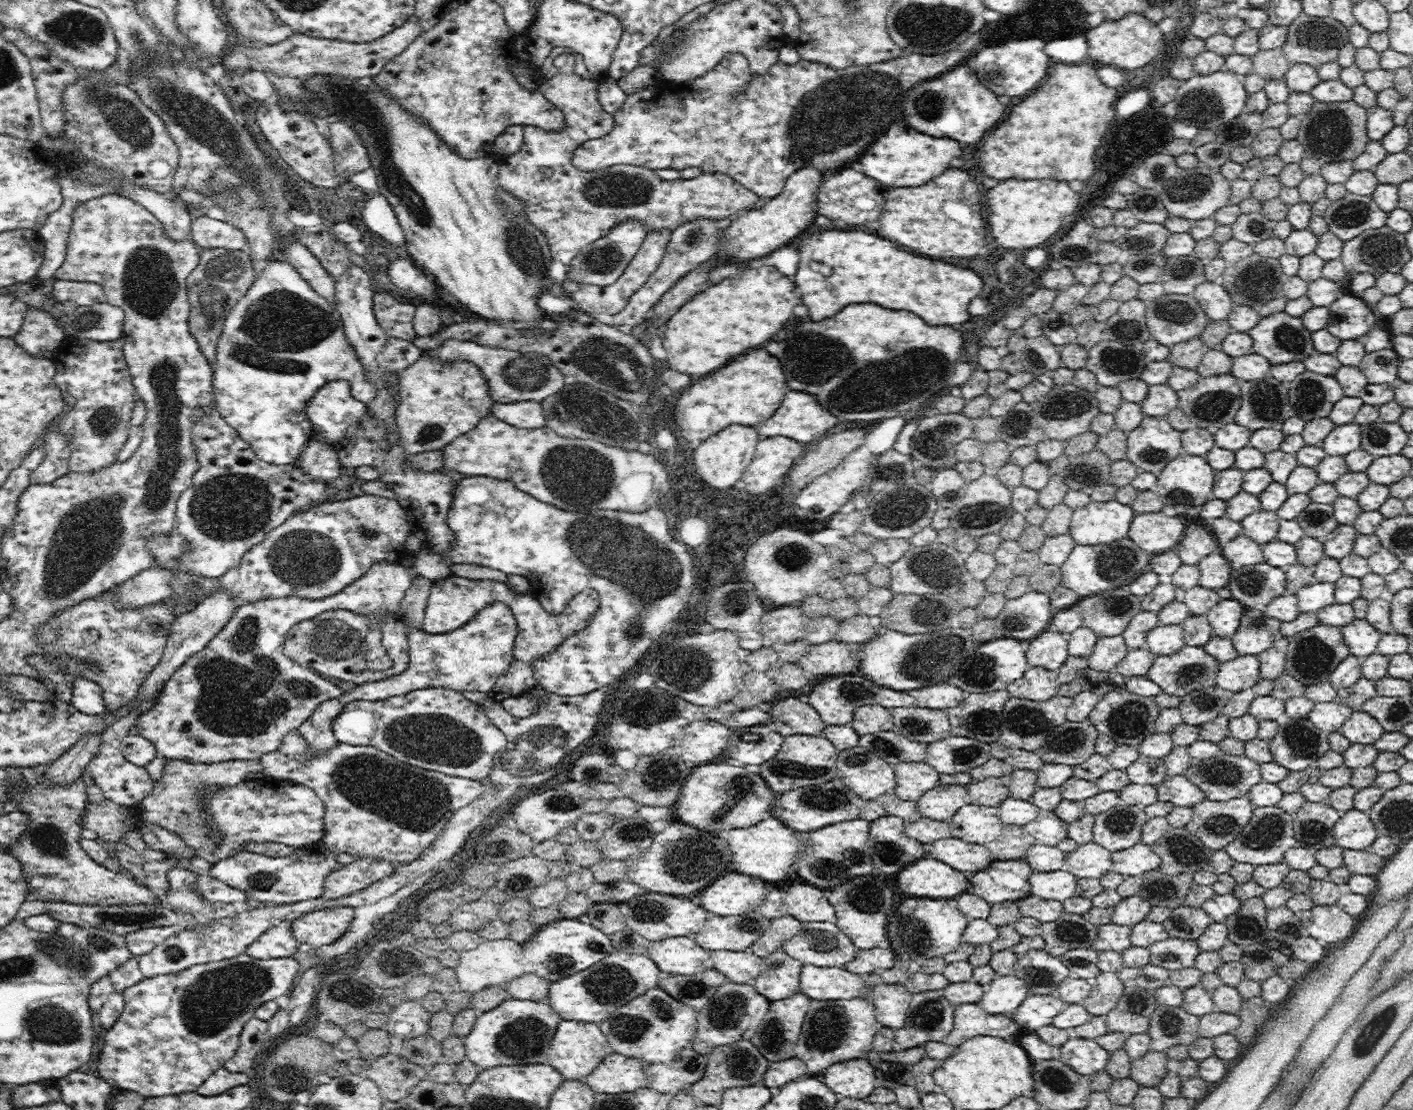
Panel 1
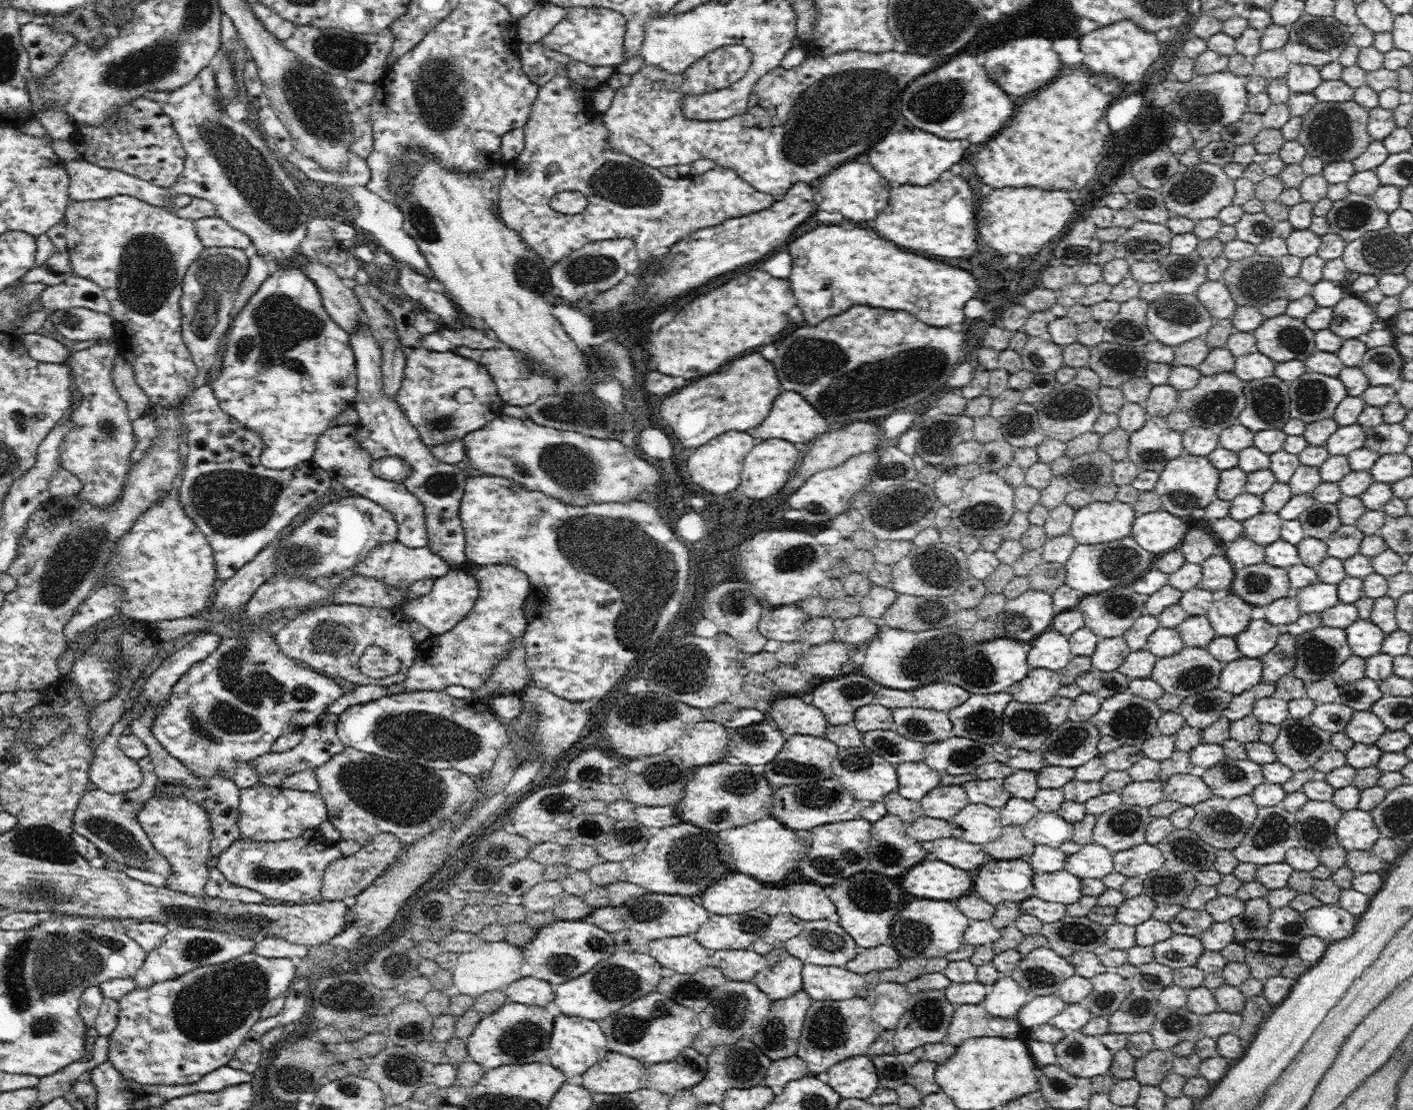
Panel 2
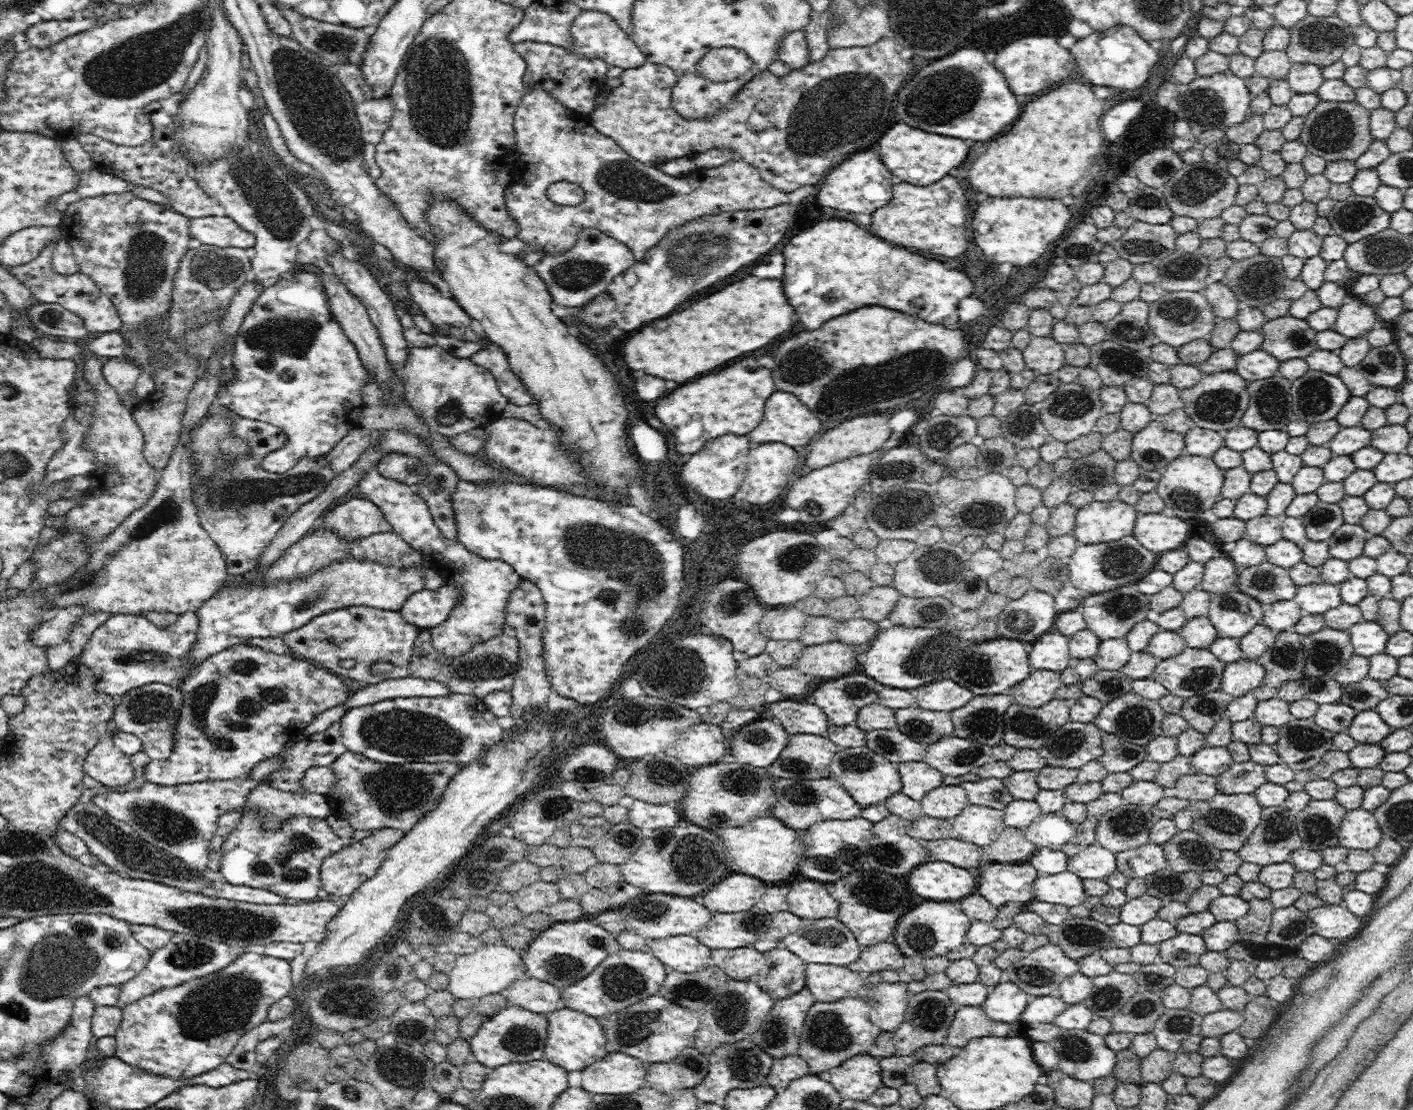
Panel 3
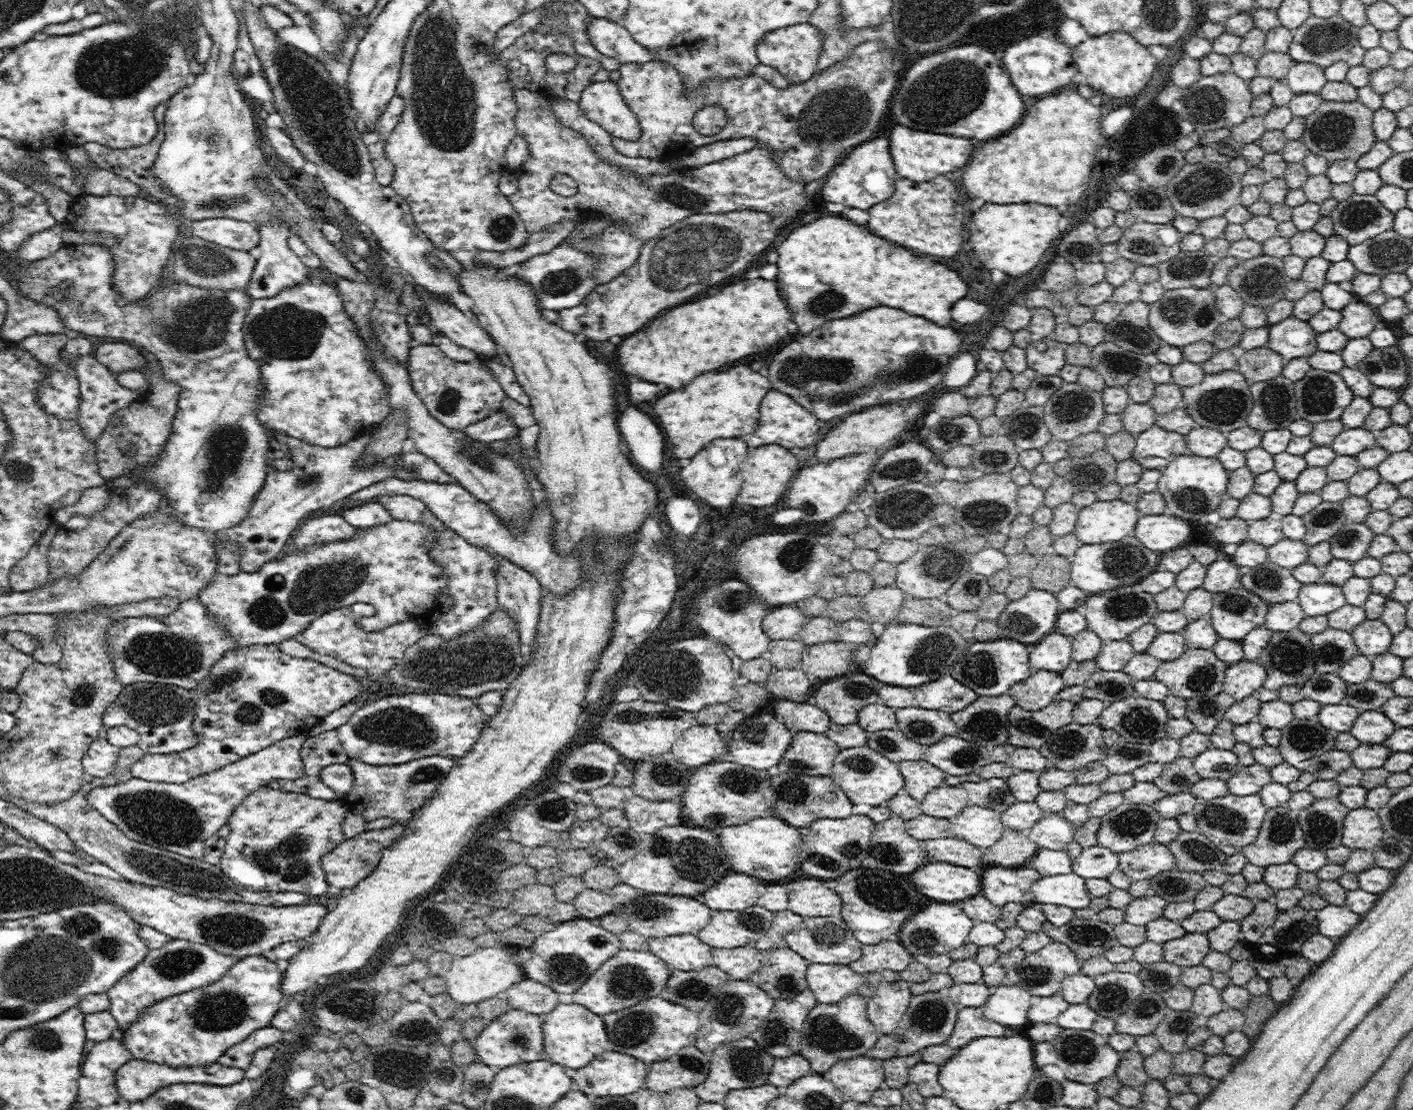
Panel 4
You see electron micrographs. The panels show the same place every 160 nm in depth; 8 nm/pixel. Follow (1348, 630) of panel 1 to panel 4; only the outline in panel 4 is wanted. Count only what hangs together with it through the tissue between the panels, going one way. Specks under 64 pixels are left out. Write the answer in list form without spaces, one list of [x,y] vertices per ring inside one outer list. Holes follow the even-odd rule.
[[[1367,618],[1362,624],[1358,624],[1352,635],[1359,652],[1369,658],[1386,652],[1393,639],[1393,634],[1381,618]]]

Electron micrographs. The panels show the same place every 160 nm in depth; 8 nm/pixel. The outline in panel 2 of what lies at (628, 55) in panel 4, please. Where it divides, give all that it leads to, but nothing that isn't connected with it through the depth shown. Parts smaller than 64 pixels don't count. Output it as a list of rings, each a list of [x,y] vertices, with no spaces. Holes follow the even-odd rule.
[[[569,7],[566,16],[542,40],[544,49],[558,51],[590,66],[620,66],[625,60],[625,17],[603,7]]]

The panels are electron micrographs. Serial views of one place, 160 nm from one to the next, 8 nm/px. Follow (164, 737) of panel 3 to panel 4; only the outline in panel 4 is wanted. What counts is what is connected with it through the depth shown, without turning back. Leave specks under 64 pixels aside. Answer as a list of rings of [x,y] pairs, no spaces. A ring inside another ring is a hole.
[[[140,682],[123,686],[118,698],[108,706],[102,723],[108,728],[126,726],[139,733],[137,745],[146,753],[172,754],[196,746],[195,704],[190,690],[175,684]]]

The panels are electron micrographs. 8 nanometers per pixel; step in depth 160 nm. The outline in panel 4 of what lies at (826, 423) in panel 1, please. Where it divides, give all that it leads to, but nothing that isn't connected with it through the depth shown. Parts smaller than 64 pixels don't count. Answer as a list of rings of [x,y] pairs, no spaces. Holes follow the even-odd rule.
[[[770,390],[768,396],[764,396],[764,400],[760,404],[760,424],[758,424],[756,432],[752,432],[752,436],[746,436],[748,438],[746,442],[748,442],[748,450],[754,450],[764,444],[774,444],[774,442],[788,449],[795,446],[804,448],[804,446],[810,446],[816,442],[818,432],[820,432],[818,419],[816,416],[812,416],[812,412],[794,402],[791,396]]]

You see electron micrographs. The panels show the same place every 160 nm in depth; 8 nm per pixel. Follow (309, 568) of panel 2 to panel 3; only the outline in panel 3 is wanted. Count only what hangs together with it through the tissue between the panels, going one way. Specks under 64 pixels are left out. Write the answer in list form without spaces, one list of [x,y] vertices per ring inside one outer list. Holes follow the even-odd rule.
[[[354,498],[337,505],[326,513],[323,521],[322,530],[332,531],[348,542],[377,533],[393,532],[381,508],[364,498]]]

